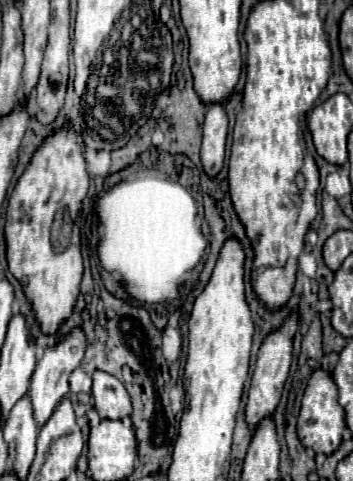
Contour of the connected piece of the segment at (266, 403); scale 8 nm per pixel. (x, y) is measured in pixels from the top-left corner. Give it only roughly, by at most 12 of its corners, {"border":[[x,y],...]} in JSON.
{"border":[[298,315],[258,351],[246,423],[260,427],[278,407],[292,361]]}

